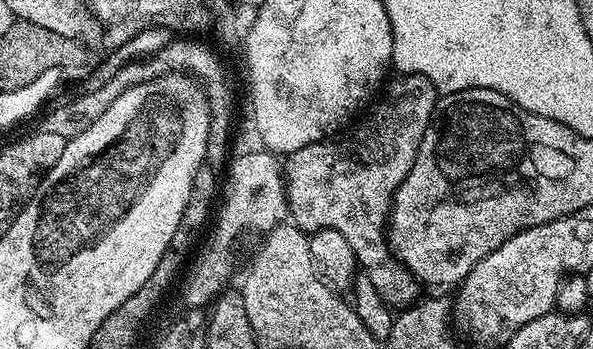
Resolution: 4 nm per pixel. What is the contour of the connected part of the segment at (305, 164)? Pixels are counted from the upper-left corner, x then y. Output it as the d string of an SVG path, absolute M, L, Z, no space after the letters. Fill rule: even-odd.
M399 74L396 79L391 87L386 87L387 99L348 138L343 138L340 142L314 142L286 155L283 176L290 221L304 232L314 231L316 228L341 232L341 236L349 240L349 248L353 248L356 263L361 267L362 273L369 276L374 288L388 306L406 308L420 301L421 283L392 254L385 219L390 215L391 201L397 188L405 180L405 176L409 176L409 168L413 168L413 160L425 136L425 128L431 123L431 113L435 111L437 91L434 84L420 74Z

